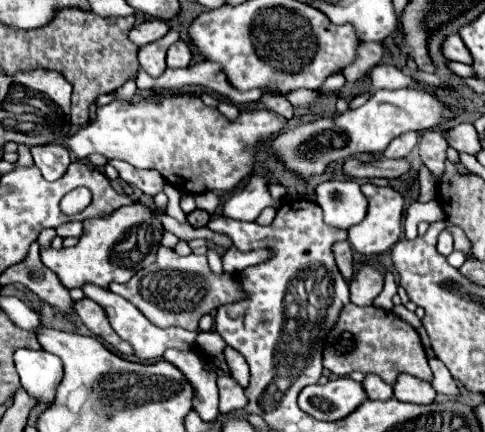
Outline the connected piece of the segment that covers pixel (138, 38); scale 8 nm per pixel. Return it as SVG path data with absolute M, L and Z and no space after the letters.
M146 20L128 32L128 40L136 46L144 46L154 40L160 40L166 32L168 32L168 26L164 20Z

